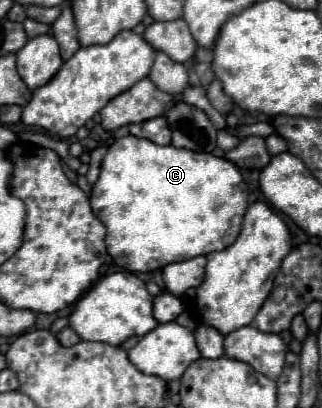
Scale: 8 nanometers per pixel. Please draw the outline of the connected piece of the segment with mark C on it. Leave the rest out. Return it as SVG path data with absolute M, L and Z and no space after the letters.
M124 136L108 148L100 168L90 204L106 224L108 254L130 272L154 272L170 262L224 250L240 234L248 186L226 158Z

